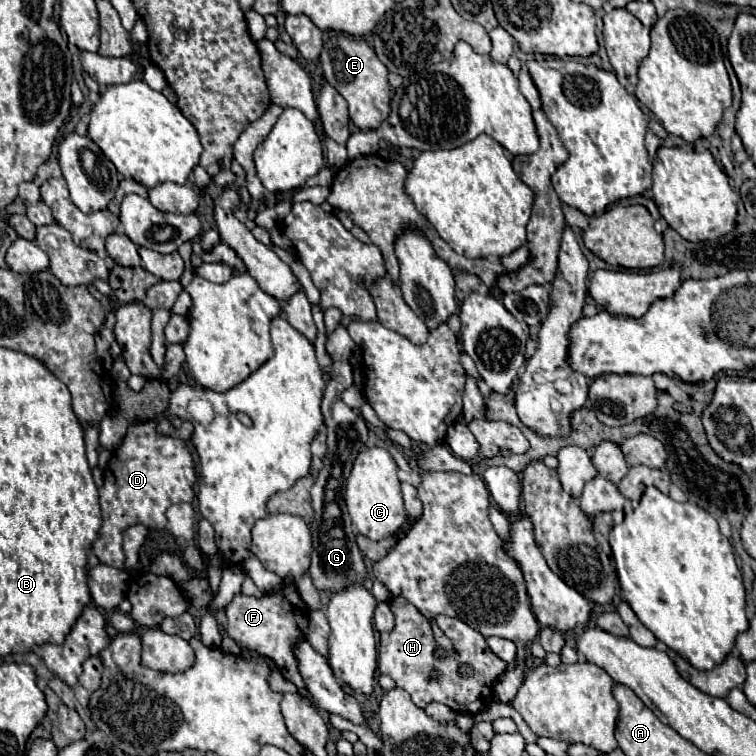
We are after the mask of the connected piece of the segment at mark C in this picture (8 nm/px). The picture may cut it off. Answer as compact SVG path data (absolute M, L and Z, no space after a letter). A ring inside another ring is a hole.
M371 447L357 455L351 469L351 477L347 481L345 503L355 529L373 541L395 535L395 531L407 521L401 497L401 483L397 479L397 465L389 451L381 447Z

